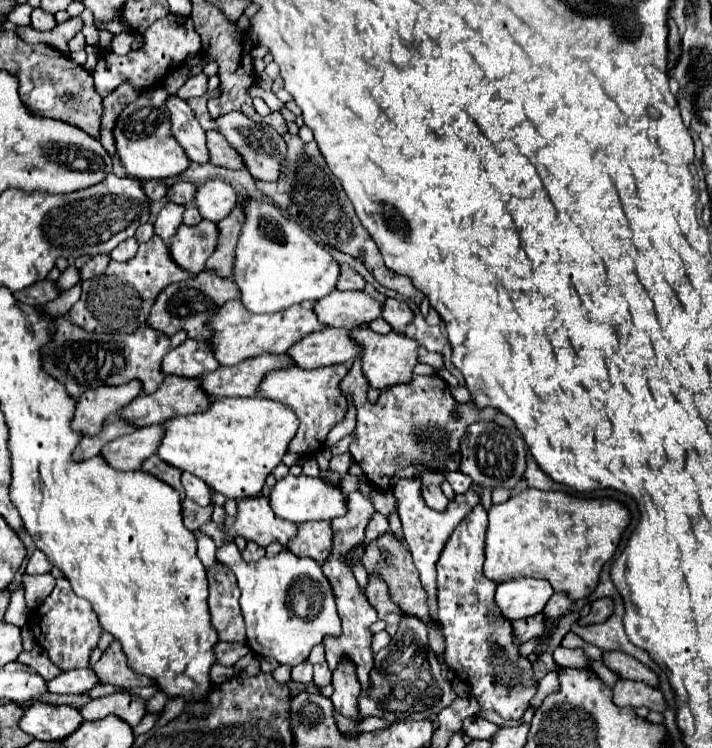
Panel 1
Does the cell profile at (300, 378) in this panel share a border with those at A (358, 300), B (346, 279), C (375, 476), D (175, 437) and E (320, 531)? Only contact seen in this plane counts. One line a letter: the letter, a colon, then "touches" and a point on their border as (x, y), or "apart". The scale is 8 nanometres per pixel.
A: apart
B: apart
C: touches (344, 378)
D: touches (293, 412)
E: apart

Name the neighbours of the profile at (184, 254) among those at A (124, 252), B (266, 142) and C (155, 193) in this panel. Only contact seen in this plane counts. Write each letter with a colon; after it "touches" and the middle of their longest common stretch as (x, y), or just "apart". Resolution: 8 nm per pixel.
A: apart
B: apart
C: apart

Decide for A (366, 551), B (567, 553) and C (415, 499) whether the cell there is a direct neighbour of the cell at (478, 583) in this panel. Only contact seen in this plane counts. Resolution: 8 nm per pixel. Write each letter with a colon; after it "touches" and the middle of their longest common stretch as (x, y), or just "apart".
A: touches (443, 635)
B: touches (484, 552)
C: touches (438, 558)

